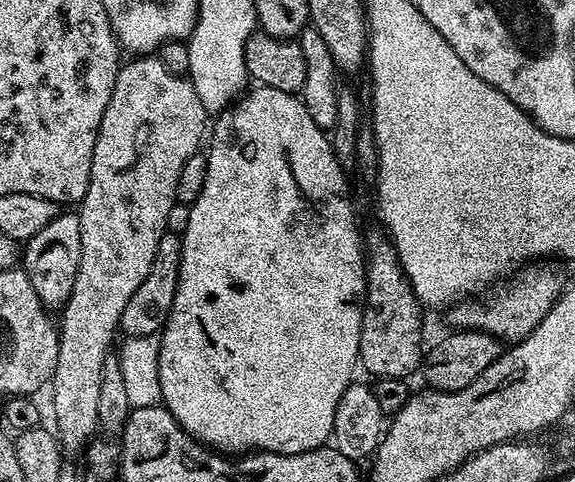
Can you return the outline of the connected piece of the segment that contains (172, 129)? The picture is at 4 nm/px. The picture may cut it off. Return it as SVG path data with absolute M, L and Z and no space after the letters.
M134 57L131 63L123 62L118 69L116 85L112 89L112 97L108 101L108 109L104 109L104 117L100 121L100 129L96 137L96 145L92 153L92 169L90 170L90 180L88 181L88 193L83 197L80 210L77 212L80 221L80 265L76 273L76 281L72 285L72 293L61 308L62 323L60 319L60 330L58 332L58 356L56 357L56 369L52 380L54 387L54 423L59 443L67 452L81 452L86 444L95 436L99 430L98 406L100 405L100 369L104 369L104 357L111 354L110 342L114 339L114 331L119 330L124 313L124 305L140 289L140 281L148 277L148 269L152 269L152 261L156 257L156 249L160 245L160 237L167 234L166 222L170 219L170 210L176 207L176 181L180 181L180 169L184 169L184 161L188 157L199 154L198 142L203 142L208 131L208 112L204 105L200 105L200 97L196 97L196 89L189 78L173 75L157 57Z

